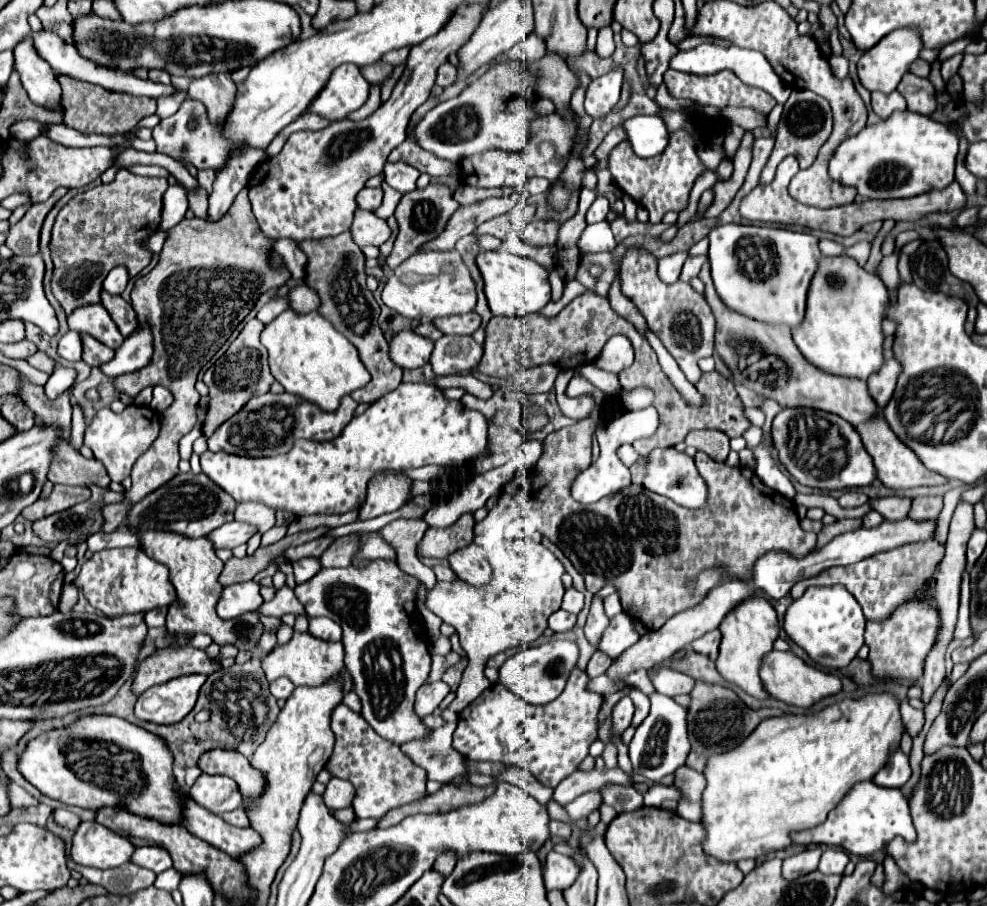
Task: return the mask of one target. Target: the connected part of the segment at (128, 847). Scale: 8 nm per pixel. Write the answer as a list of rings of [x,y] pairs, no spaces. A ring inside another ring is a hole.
[[[82,822],[74,834],[72,860],[92,868],[118,868],[130,862],[134,844],[98,822]]]

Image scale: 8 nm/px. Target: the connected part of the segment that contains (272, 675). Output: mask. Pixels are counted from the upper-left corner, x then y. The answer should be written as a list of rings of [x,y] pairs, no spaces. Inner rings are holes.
[[[294,632],[294,638],[286,646],[276,646],[268,656],[264,656],[262,668],[270,682],[280,676],[290,678],[294,682],[294,686],[320,686],[330,680],[340,680],[344,692],[352,690],[352,678],[344,666],[342,642],[326,642],[320,638],[314,638],[308,632],[304,632],[304,634]]]

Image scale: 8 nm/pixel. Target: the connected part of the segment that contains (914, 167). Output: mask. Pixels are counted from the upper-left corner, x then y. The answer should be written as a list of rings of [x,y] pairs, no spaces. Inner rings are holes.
[[[904,110],[846,138],[830,160],[830,176],[836,182],[856,186],[864,198],[910,198],[952,184],[956,154],[958,136],[946,124]]]

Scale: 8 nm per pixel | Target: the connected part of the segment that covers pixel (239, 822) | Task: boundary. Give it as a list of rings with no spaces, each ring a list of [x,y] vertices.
[[[236,808],[236,810],[232,810],[232,812],[224,812],[224,814],[222,814],[222,818],[224,818],[228,824],[232,824],[232,826],[240,826],[240,828],[250,826],[248,816],[246,816],[244,808]]]

